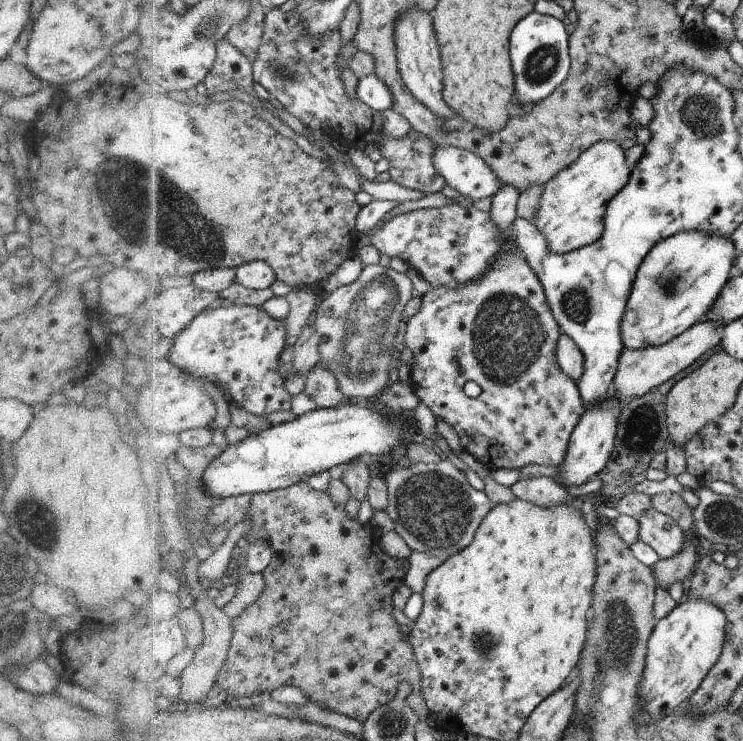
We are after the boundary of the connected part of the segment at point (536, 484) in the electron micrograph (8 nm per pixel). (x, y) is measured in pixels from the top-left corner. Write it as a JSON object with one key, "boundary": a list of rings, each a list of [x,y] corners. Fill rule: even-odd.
{"boundary":[[[539,477],[527,480],[517,480],[511,486],[517,499],[539,505],[543,509],[551,509],[560,505],[576,502],[565,486],[550,477]]]}

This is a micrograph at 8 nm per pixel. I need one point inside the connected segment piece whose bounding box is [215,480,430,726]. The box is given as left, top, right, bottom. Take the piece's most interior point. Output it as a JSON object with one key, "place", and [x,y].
{"place":[326,624]}

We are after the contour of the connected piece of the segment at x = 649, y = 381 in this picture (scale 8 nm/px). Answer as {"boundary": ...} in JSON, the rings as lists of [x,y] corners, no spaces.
{"boundary":[[[709,321],[698,322],[694,327],[684,331],[682,335],[678,335],[675,339],[669,340],[659,347],[646,347],[635,351],[624,350],[623,354],[620,355],[618,370],[615,372],[611,388],[613,398],[622,403],[626,400],[648,396],[652,392],[652,388],[674,378],[676,374],[680,374],[682,370],[692,366],[704,352],[708,352],[710,348],[719,344],[720,338],[716,331],[720,326],[722,325]]]}

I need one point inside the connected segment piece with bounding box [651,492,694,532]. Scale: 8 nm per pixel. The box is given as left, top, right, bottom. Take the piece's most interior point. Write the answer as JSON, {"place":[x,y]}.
{"place":[672,504]}

